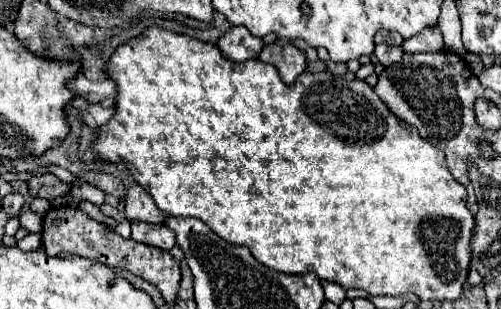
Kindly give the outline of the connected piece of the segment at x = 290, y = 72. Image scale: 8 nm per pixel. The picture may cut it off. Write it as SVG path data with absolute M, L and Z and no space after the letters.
M283 40L267 44L259 54L259 60L273 64L285 84L293 84L297 76L307 70L305 52L293 46L291 42L283 42Z

